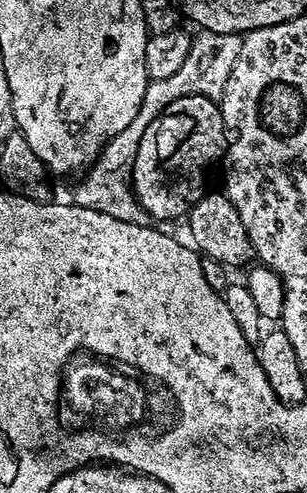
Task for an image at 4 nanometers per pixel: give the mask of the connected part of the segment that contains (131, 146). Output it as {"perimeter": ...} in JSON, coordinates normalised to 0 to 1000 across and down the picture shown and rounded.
{"perimeter":[[[645,63],[629,73],[629,91],[609,120],[570,150],[544,158],[489,162],[479,191],[466,191],[466,207],[453,215],[453,231],[404,262],[342,290],[329,314],[290,335],[261,359],[264,367],[238,381],[235,412],[270,418],[283,426],[322,426],[322,434],[352,434],[391,448],[430,454],[476,452],[479,440],[433,389],[433,339],[440,312],[453,312],[453,288],[466,288],[466,272],[479,272],[479,256],[544,223],[557,207],[599,195],[687,195],[713,199],[739,174],[739,158],[752,158],[752,142],[765,134],[765,118],[779,118],[788,67],[713,69],[710,65]]]}

